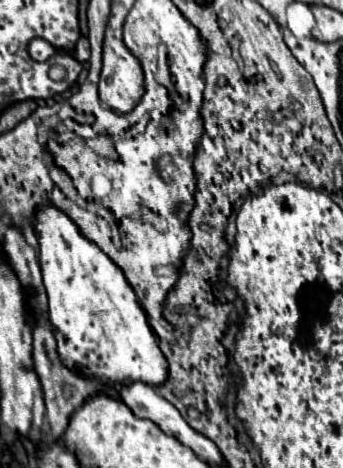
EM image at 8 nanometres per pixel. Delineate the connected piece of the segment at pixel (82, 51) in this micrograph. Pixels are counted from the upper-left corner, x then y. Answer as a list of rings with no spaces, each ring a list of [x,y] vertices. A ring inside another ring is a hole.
[[[80,38],[76,42],[76,46],[74,46],[74,58],[78,58],[80,64],[88,62],[88,58],[90,58],[90,46],[88,46],[88,40],[86,38]]]

